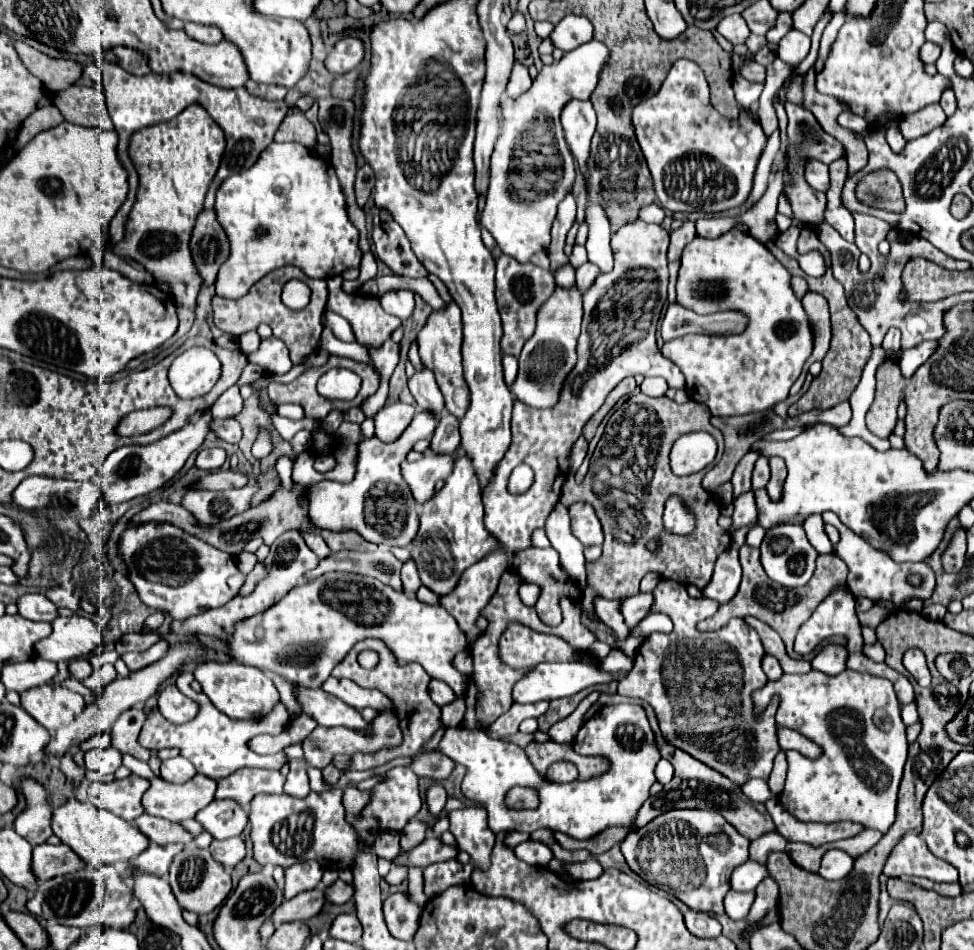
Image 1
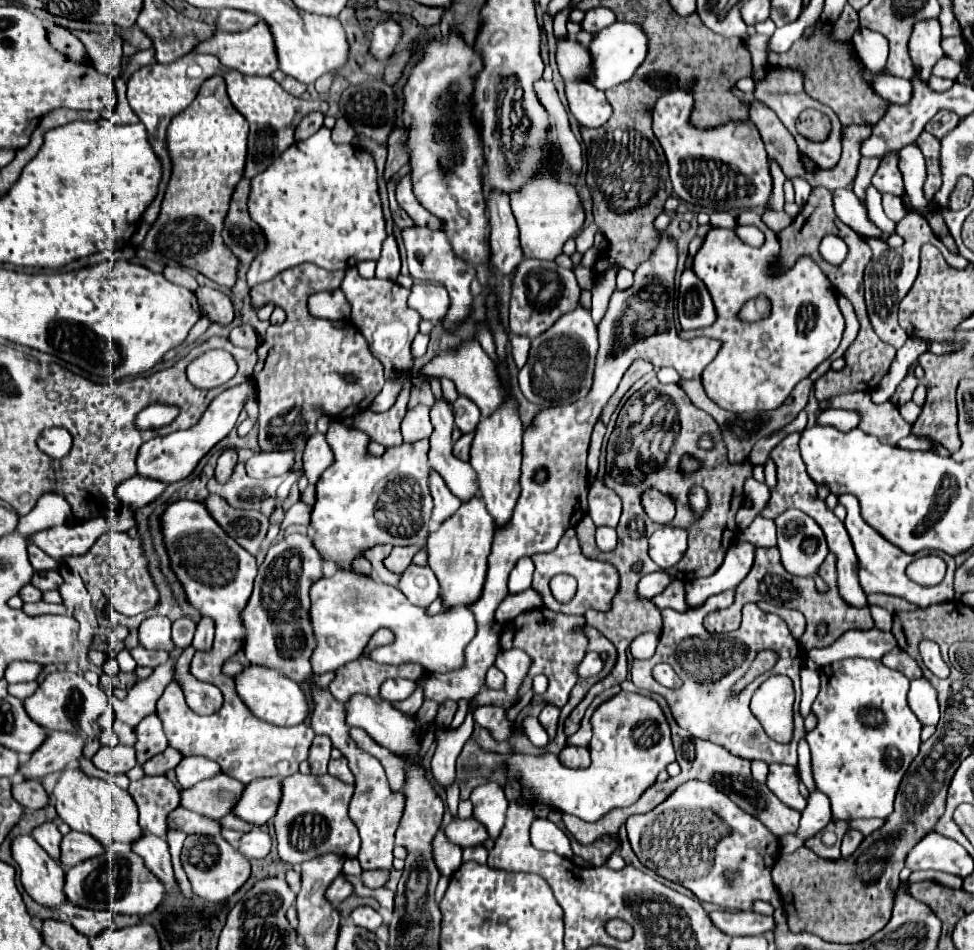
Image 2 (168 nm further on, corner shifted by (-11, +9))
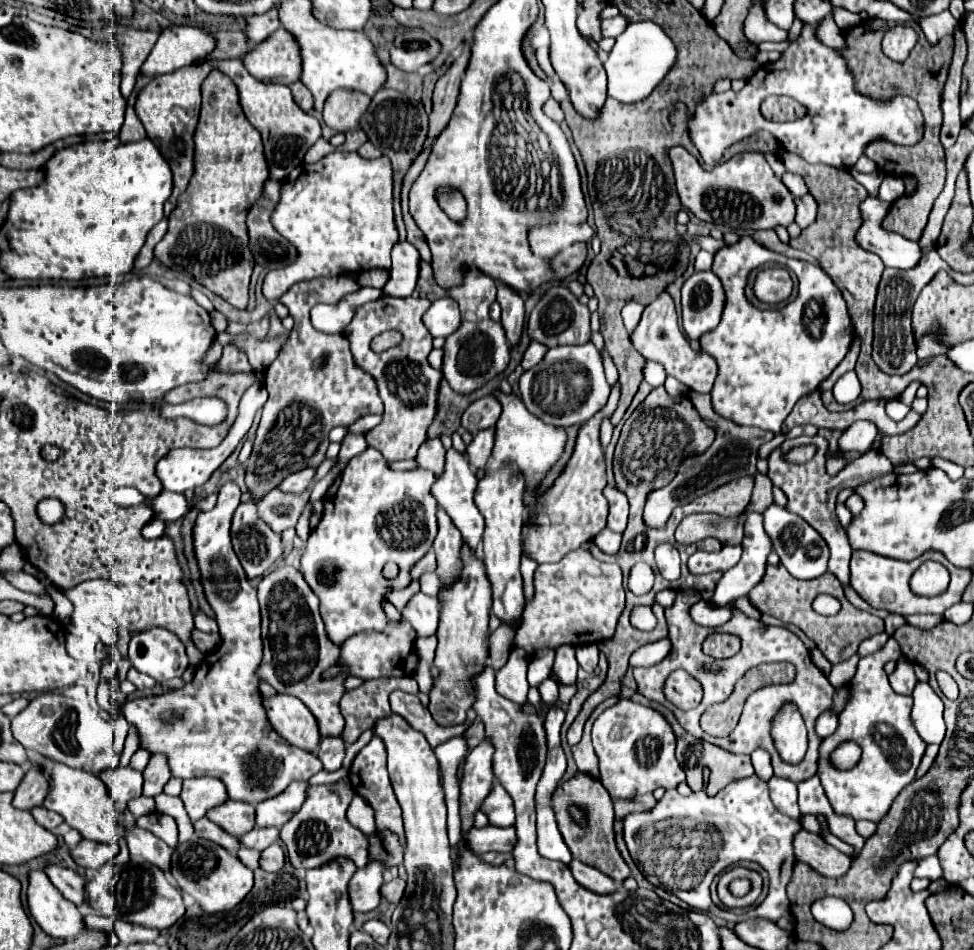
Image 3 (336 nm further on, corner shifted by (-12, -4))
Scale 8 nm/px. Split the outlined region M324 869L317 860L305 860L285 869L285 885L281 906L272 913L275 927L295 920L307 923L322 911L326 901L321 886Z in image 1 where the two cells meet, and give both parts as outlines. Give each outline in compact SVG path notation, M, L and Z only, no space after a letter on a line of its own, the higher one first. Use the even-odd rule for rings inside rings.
M305 860L285 869L283 895L290 897L321 886L324 869L317 860Z
M323 886L298 895L284 897L281 906L276 907L270 920L275 927L295 920L307 923L322 911L325 902L327 901Z

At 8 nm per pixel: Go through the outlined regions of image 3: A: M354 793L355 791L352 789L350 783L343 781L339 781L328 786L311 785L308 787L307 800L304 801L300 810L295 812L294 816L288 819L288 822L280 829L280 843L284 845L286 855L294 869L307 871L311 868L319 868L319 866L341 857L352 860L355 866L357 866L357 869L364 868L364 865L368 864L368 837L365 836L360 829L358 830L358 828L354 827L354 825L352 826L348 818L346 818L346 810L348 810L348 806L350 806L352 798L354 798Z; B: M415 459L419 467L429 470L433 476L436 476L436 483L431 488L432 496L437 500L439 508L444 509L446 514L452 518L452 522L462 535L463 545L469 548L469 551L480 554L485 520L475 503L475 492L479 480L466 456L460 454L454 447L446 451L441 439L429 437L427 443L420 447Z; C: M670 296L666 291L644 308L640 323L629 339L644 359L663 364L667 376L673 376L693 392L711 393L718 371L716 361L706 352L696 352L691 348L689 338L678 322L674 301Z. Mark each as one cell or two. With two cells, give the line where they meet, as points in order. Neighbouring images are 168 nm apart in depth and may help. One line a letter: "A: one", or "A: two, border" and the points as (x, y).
A: one
B: two, border (447, 451), (444, 469), (436, 478)
C: one

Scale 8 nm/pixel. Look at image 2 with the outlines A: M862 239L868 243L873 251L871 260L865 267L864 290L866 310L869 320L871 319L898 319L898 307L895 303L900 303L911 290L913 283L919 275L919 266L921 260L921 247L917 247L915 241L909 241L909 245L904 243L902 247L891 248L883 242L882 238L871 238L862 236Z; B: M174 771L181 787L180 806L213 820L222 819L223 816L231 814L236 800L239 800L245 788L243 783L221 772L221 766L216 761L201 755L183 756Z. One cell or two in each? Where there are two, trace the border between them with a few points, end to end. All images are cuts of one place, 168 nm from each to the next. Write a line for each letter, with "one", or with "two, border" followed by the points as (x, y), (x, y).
A: one
B: two, border (220, 772), (200, 780), (181, 789)

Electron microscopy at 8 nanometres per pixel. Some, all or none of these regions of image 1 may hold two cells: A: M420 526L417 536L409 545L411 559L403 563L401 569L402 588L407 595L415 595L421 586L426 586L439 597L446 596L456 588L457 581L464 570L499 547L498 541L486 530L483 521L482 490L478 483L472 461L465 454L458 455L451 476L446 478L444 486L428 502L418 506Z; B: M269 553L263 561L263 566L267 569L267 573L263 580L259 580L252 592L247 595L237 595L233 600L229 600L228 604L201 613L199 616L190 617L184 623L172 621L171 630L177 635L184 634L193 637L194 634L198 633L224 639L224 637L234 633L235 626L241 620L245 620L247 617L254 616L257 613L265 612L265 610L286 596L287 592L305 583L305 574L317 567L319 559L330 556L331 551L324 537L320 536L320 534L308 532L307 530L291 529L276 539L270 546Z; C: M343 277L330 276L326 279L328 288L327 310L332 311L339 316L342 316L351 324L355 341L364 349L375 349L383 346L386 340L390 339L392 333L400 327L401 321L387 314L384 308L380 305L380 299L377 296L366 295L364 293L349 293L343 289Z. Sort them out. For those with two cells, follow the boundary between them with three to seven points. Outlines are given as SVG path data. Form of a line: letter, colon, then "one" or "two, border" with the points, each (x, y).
A: two, border (411, 559), (416, 566), (418, 576), (423, 585)
B: two, border (300, 530), (299, 533), (303, 537), (303, 541), (319, 558)
C: one

